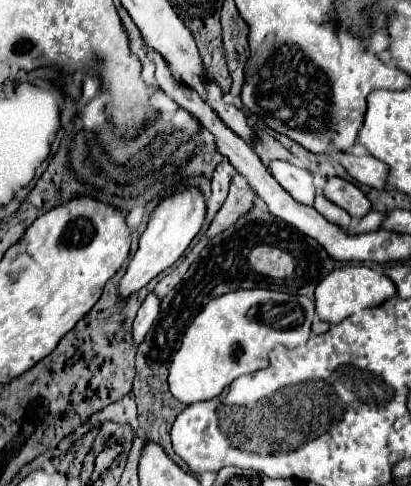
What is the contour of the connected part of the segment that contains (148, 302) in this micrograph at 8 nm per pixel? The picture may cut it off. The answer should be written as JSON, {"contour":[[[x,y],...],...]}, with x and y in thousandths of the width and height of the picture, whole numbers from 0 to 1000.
{"contour":[[[375,599],[360,603],[360,611],[350,615],[350,623],[345,623],[345,632],[336,636],[336,648],[331,648],[331,656],[326,656],[326,702],[331,702],[331,710],[350,698],[360,673],[365,673],[370,660],[380,656],[384,632],[389,632],[389,615],[375,607]]]}

